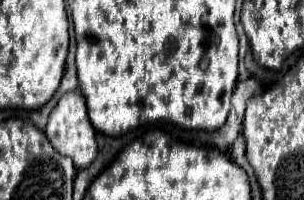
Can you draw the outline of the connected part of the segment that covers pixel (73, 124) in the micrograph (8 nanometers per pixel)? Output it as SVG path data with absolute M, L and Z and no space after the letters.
M80 91L64 93L60 97L60 101L56 103L56 107L52 109L48 125L46 125L46 135L52 143L52 147L56 147L56 151L60 151L60 155L70 157L74 161L76 169L82 169L82 167L88 167L92 163L92 159L96 157L98 145L96 145L96 135L94 133L96 131L94 131L94 127L88 119L88 113L86 113L84 95Z

